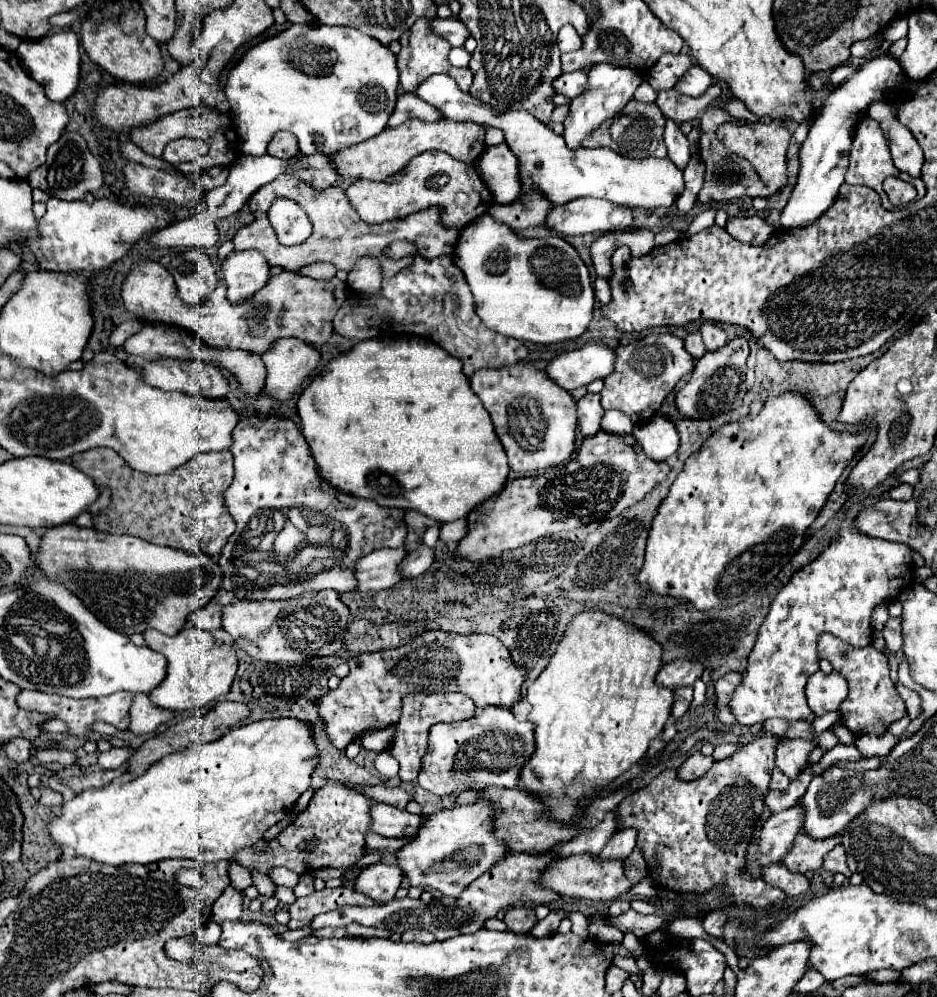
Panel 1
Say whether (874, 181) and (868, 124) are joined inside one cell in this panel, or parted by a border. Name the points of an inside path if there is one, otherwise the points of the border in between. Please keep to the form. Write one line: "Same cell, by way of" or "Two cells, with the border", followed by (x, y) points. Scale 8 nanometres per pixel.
Same cell, by way of (872, 181)

